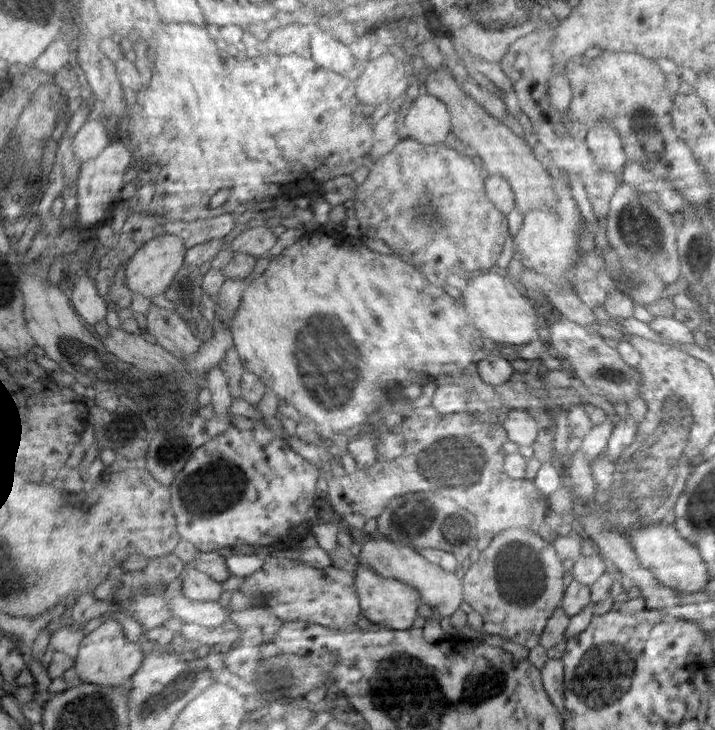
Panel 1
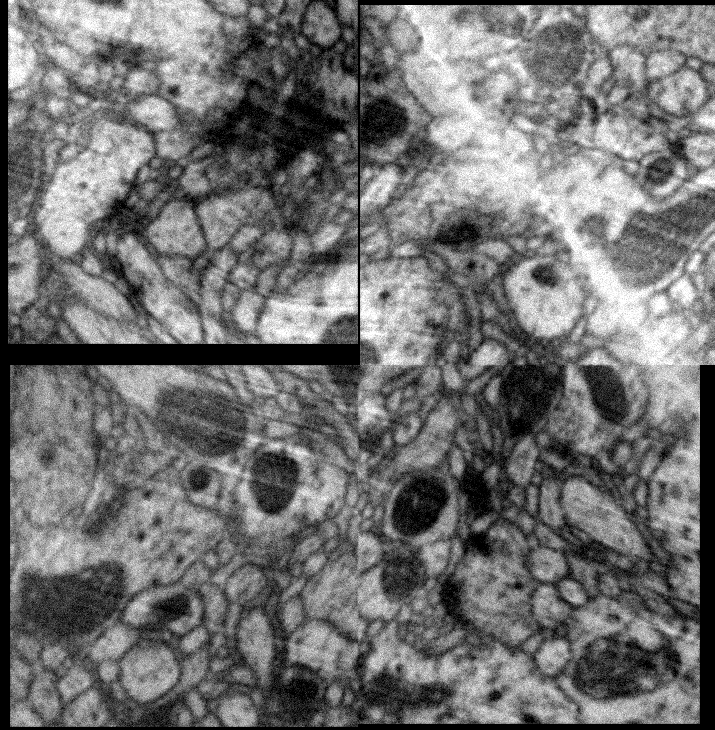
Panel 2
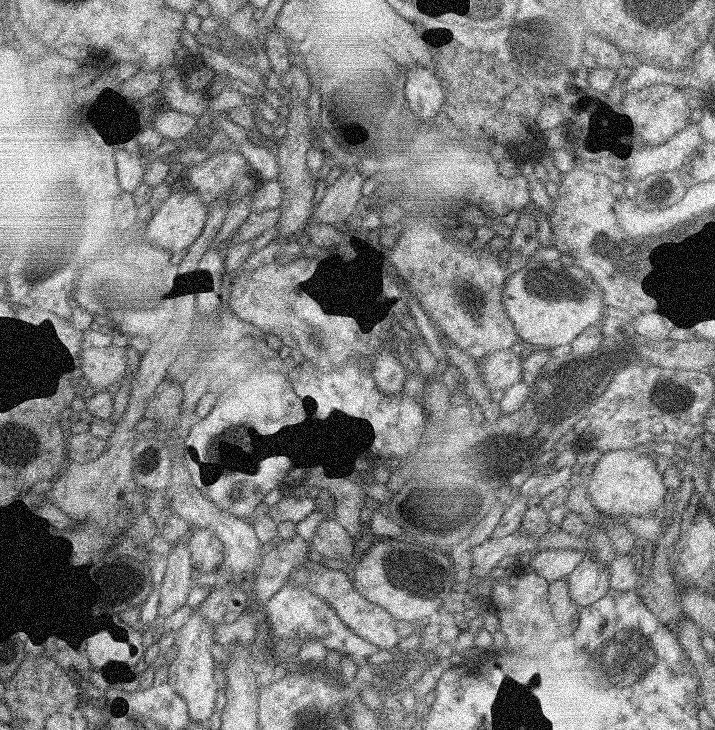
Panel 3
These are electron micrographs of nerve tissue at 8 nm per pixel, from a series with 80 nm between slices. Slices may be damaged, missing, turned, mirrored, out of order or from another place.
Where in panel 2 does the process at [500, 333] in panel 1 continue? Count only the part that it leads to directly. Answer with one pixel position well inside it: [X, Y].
[545, 299]

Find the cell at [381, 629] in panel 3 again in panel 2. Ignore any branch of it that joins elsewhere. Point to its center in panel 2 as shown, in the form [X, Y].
[339, 589]

